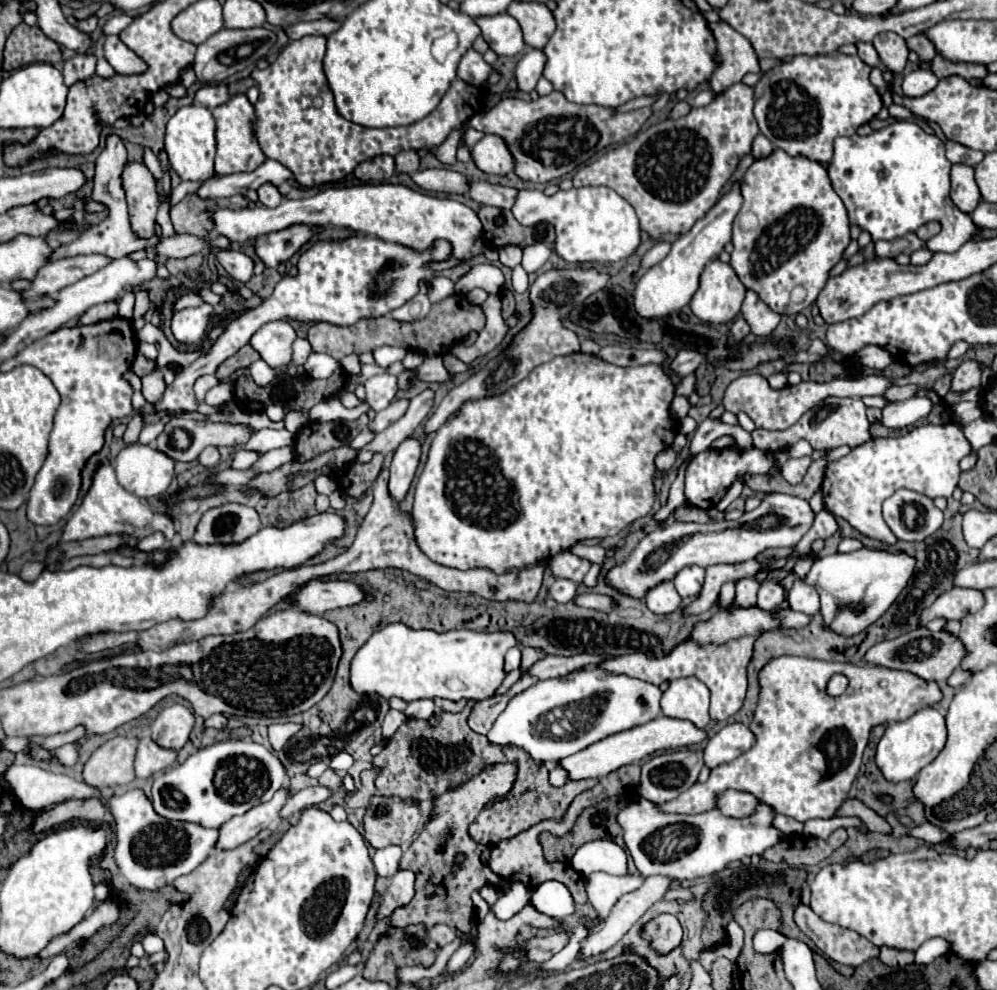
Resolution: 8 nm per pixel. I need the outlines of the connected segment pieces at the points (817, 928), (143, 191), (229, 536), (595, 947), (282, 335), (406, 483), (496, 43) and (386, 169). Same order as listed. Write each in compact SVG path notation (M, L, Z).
M799 902L799 906L795 908L795 924L815 942L815 946L823 952L823 956L833 962L855 968L867 962L869 958L879 956L879 948L873 946L869 940L865 940L853 930L823 922L803 902Z
M129 162L123 172L123 188L129 204L131 230L135 230L139 238L151 238L159 200L155 192L155 180L147 166Z
M225 504L203 514L195 530L199 544L231 544L245 542L261 530L259 516L253 508L241 504Z
M651 876L651 878L647 878L637 890L633 890L633 892L621 896L621 898L617 900L617 904L613 906L613 910L609 912L609 916L603 920L603 926L597 926L597 928L587 936L587 940L583 942L583 946L581 946L579 954L577 954L577 958L579 958L579 960L589 960L589 958L601 956L601 954L607 952L609 948L613 948L613 946L623 938L623 934L641 918L641 914L645 914L649 906L653 906L657 900L663 898L665 890L669 888L669 882L671 882L671 880L665 878L665 876Z
M287 320L263 324L251 338L251 346L261 354L269 366L283 366L291 360L291 340L295 330Z
M415 438L403 440L399 444L399 448L395 450L395 456L393 456L393 462L389 468L391 470L389 494L391 494L391 498L395 498L395 504L399 504L405 498L405 494L411 486L411 480L415 476L419 458L421 458L421 444Z
M509 14L475 18L475 24L481 28L481 36L489 44L489 48L499 56L515 56L525 46L521 26Z
M377 156L377 158L361 162L355 168L355 176L361 182L383 182L383 180L389 180L393 172L395 172L393 156Z

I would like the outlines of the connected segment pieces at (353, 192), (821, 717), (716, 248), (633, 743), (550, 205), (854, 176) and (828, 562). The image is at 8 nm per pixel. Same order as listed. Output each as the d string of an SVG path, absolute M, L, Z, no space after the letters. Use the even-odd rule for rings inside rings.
M361 184L349 188L327 188L317 196L303 200L283 200L277 208L215 210L215 230L233 242L247 242L261 234L283 230L291 224L345 226L361 234L373 234L381 240L407 246L415 252L431 250L441 238L451 244L451 260L469 262L483 254L481 222L477 214L453 198L433 198L401 184Z
M781 656L771 660L761 670L759 682L761 682L761 696L755 708L755 718L749 724L749 728L757 736L755 746L743 752L733 762L713 768L705 784L697 782L695 786L679 794L679 798L657 804L659 810L677 812L677 814L701 814L715 808L715 798L723 790L735 788L755 794L757 800L773 806L777 814L791 816L799 822L807 822L811 818L831 818L837 812L837 808L847 800L851 784L861 766L863 750L869 742L869 730L875 724L905 720L917 710L925 706L933 706L943 698L943 692L937 682L915 678L915 674L907 674L905 670L883 670L883 666L857 666L857 664L797 658L797 656ZM835 672L847 676L849 680L845 694L839 698L831 698L825 692L827 682Z
M739 182L705 214L705 218L697 220L695 226L683 234L679 240L673 242L671 252L653 268L645 272L645 276L637 282L633 290L633 304L635 312L641 318L667 318L667 314L679 312L683 306L687 306L693 298L693 294L699 288L699 274L707 262L711 262L713 256L717 256L727 242L731 242L731 224L735 214L739 212L743 204L743 198L739 194Z
M659 716L647 724L641 724L641 726L635 726L631 730L625 730L625 732L619 732L619 734L613 734L613 736L607 736L595 744L591 744L589 748L573 754L573 756L567 756L567 758L561 758L557 764L567 772L569 780L585 780L585 778L603 778L615 770L619 770L621 766L625 764L633 764L633 762L639 762L659 750L677 750L677 748L683 748L683 746L693 746L693 744L699 744L703 738L705 738L705 730L699 730L695 728L691 722L687 720L675 720L675 718L667 718L667 716Z
M606 186L573 187L559 190L553 196L547 196L541 190L519 190L513 214L523 226L535 226L541 222L555 226L555 252L571 264L615 262L627 258L641 242L639 219L633 207Z
M897 120L869 136L853 134L837 138L835 154L827 170L835 192L849 212L851 226L859 224L871 232L875 242L905 236L925 222L937 220L941 231L926 241L927 248L933 252L955 252L963 242L969 242L981 232L971 222L971 216L963 214L951 201L951 162L945 158L943 142L923 132L915 122Z
M861 548L847 554L831 554L813 562L805 582L811 584L821 598L821 616L827 630L847 638L861 634L875 624L895 602L901 590L907 588L915 574L915 558L903 550L873 550Z

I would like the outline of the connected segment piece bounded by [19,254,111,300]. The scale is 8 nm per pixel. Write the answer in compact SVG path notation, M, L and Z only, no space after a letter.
M101 254L73 256L73 258L49 262L47 266L43 266L43 270L39 270L39 274L35 276L35 282L31 282L31 286L27 290L21 290L19 294L23 294L23 300L41 298L43 294L53 296L61 288L97 272L99 268L103 268L109 262L111 262L111 258L101 256Z

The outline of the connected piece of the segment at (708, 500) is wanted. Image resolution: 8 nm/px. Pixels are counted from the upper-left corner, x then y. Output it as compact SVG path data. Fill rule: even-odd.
M723 448L723 450L707 450L701 452L699 456L695 456L695 460L691 460L691 464L687 466L685 472L685 498L687 504L699 506L703 510L715 506L723 494L727 492L727 488L743 474L765 474L769 472L769 468L773 466L773 456L769 452L763 450L731 450L731 448Z

